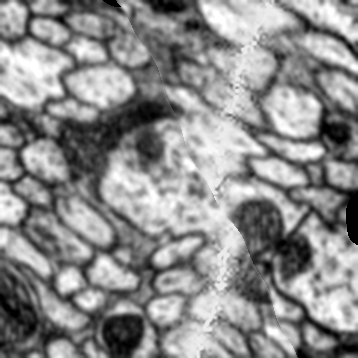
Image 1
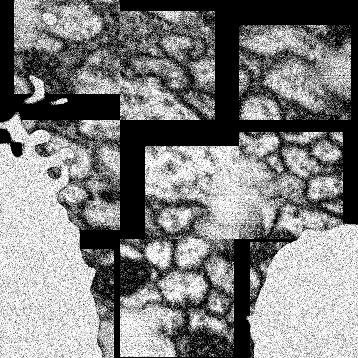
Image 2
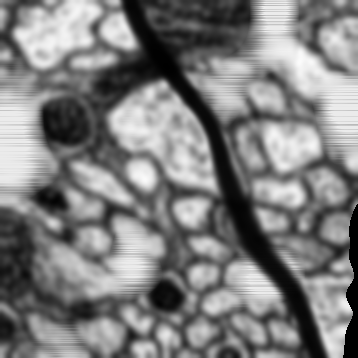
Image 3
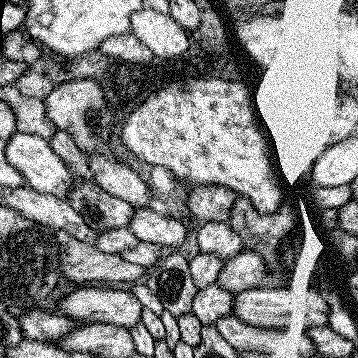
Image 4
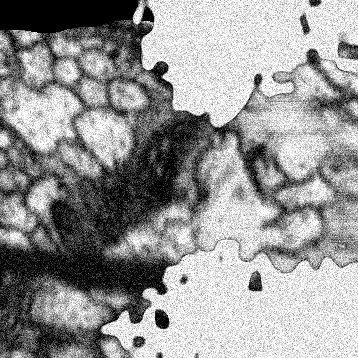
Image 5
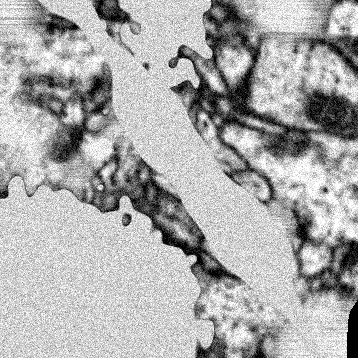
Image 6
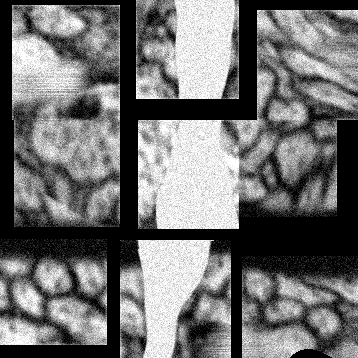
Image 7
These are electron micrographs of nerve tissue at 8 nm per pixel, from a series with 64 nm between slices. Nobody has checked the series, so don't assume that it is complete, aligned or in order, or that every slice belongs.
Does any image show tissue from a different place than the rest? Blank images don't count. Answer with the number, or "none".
6

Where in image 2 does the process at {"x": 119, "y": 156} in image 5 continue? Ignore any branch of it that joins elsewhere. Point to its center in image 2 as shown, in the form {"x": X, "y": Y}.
{"x": 77, "y": 22}

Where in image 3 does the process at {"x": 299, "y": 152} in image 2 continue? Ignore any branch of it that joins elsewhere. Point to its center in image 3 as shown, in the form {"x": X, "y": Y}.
{"x": 337, "y": 228}

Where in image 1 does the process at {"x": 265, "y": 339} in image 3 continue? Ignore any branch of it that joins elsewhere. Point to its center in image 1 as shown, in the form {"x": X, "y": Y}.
{"x": 232, "y": 338}

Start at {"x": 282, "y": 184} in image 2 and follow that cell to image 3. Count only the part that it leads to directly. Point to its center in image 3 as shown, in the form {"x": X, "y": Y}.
{"x": 313, "y": 255}

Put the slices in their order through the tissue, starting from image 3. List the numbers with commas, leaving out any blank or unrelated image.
3, 5, 4, 1, 7, 2

